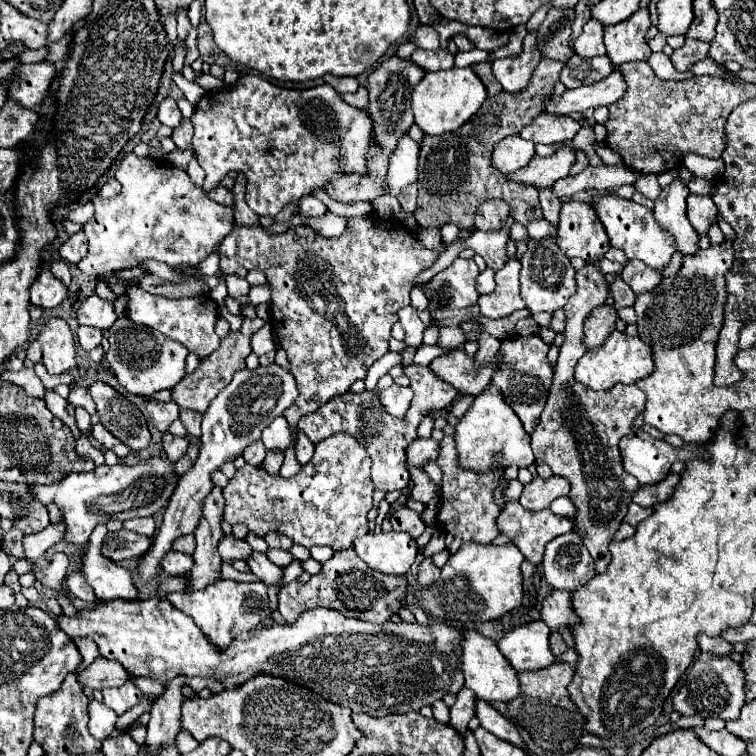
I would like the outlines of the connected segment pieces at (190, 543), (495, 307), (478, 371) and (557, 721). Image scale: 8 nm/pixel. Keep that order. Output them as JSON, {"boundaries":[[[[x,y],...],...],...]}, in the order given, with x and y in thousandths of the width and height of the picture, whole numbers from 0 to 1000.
{"boundaries":[[[[255,705],[253,708],[245,708],[245,710],[237,710],[229,718],[229,726],[231,729],[242,729],[242,731],[255,731],[258,729],[258,710],[255,710]]],[[[671,345],[663,358],[655,361],[657,369],[657,385],[649,388],[649,396],[634,393],[631,403],[636,406],[636,414],[647,422],[660,422],[671,419],[684,409],[692,409],[694,401],[687,390],[687,358],[689,348],[687,345]]],[[[602,462],[597,467],[589,467],[578,475],[573,475],[567,480],[567,488],[589,507],[597,507],[604,517],[610,520],[626,520],[626,522],[634,522],[642,509],[647,507],[649,496],[655,493],[655,483],[657,483],[657,475],[644,483],[644,485],[636,485],[626,478],[626,472],[615,470],[612,462]]],[[[737,874],[729,882],[713,888],[687,890],[689,919],[676,930],[671,930],[673,946],[681,951],[681,956],[689,959],[702,972],[702,978],[721,993],[737,993],[737,996],[758,993],[766,985],[766,975],[774,970],[776,954],[755,927],[750,914],[750,906],[755,903],[758,893],[761,882],[745,874]]]]}

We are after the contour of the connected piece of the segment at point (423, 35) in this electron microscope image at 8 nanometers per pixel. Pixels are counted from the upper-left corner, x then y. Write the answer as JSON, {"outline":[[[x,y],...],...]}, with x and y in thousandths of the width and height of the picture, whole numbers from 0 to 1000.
{"outline":[[[554,33],[552,44],[544,49],[557,65],[581,65],[581,44],[570,33]]]}

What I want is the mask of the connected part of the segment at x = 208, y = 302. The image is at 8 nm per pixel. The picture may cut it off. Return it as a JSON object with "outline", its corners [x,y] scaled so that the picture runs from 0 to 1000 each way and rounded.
{"outline":[[[171,380],[168,382],[168,419],[184,430],[194,430],[200,435],[213,438],[218,446],[231,448],[247,459],[247,464],[261,467],[263,475],[271,475],[279,470],[279,464],[290,462],[290,446],[284,440],[284,427],[290,422],[287,401],[276,390],[261,390],[261,393],[242,393],[242,396],[221,396],[208,393],[187,380]]]}

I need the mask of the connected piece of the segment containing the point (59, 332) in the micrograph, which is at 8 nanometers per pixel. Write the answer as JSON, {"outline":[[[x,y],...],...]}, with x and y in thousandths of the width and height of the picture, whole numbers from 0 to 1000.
{"outline":[[[67,422],[57,430],[52,446],[38,456],[36,475],[57,480],[65,496],[81,496],[102,485],[99,451],[91,430],[83,422]]]}

